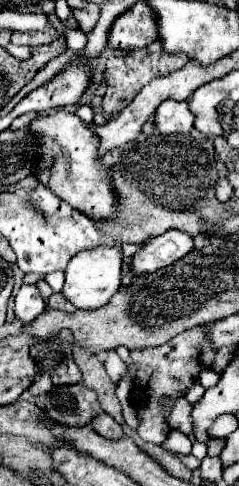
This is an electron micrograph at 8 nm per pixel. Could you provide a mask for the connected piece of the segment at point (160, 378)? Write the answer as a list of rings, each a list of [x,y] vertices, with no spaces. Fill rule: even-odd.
[[[194,327],[190,331],[184,331],[160,347],[132,351],[132,365],[128,365],[128,375],[132,377],[130,395],[138,407],[138,419],[140,419],[138,435],[144,441],[160,445],[166,439],[170,427],[164,419],[164,413],[170,409],[170,403],[184,393],[186,387],[198,381],[198,373],[210,367],[214,351],[216,349],[206,337],[206,327]],[[162,397],[166,399],[164,405],[160,403]]]

